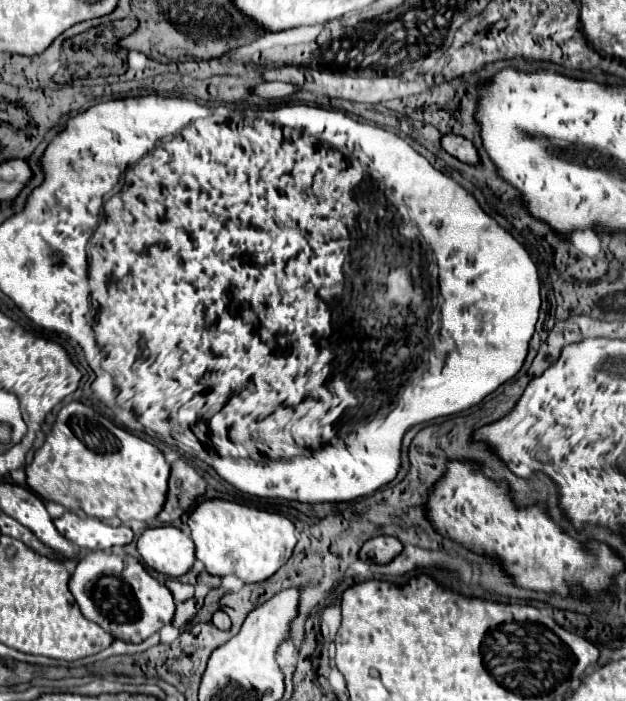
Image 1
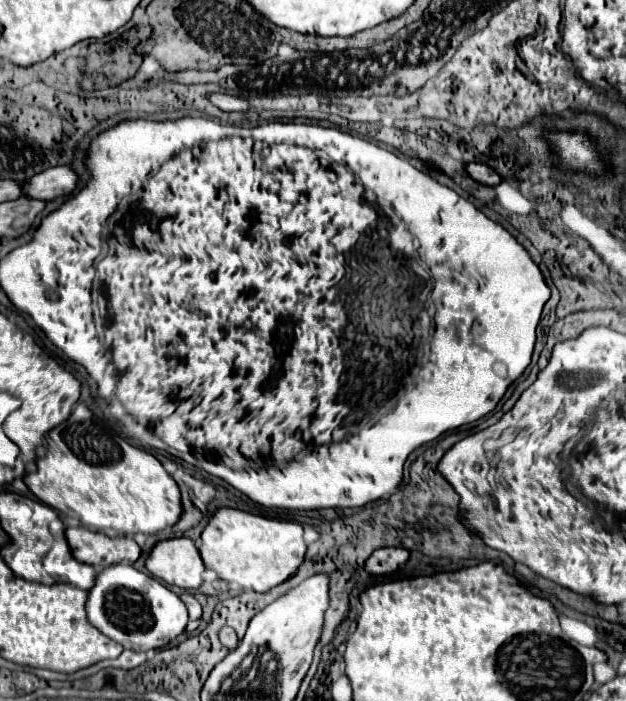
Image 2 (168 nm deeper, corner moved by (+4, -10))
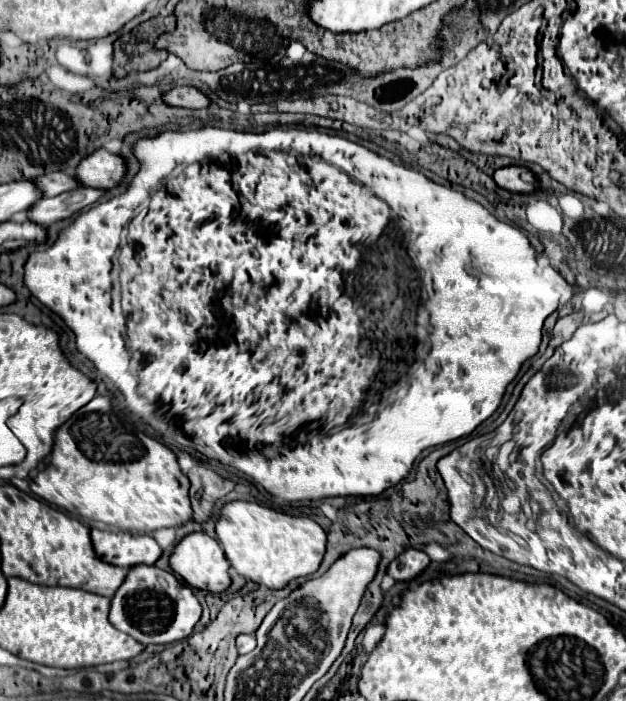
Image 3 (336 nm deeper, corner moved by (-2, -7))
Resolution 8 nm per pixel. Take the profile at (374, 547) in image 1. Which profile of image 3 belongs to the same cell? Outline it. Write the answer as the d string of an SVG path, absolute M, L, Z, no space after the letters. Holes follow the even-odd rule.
M407 549L389 565L387 573L395 581L413 581L429 567L429 563L431 559L427 557L427 553L417 551L417 549Z

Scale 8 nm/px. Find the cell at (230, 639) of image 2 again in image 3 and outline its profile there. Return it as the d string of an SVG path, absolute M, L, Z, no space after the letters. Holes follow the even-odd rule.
M239 635L237 637L237 649L239 649L239 655L251 653L251 649L255 649L255 637L253 635Z

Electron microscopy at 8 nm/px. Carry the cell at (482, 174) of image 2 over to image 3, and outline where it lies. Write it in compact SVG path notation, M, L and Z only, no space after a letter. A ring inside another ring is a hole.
M509 165L501 167L493 173L493 179L499 187L511 191L511 193L537 193L539 191L539 181L535 175L521 165Z

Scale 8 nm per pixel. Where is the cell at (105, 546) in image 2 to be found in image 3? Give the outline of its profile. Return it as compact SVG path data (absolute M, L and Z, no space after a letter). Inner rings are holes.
M91 529L91 541L97 555L117 567L133 565L155 565L163 555L159 543L149 535L129 535Z

